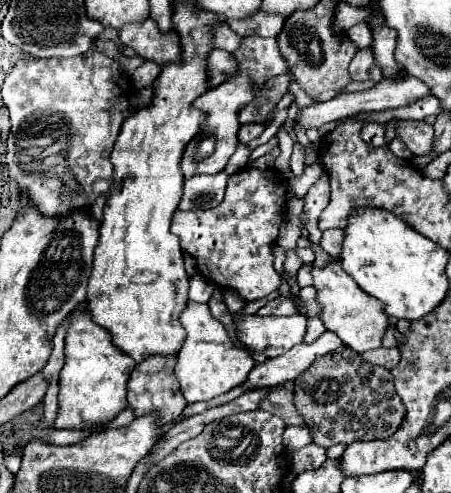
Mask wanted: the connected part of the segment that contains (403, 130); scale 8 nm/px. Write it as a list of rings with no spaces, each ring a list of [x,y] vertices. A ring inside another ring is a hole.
[[[399,120],[397,136],[415,156],[431,156],[433,150],[433,126],[417,120]]]

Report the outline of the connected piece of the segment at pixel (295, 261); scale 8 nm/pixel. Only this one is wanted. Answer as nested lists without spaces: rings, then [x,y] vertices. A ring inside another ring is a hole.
[[[289,250],[292,252],[287,252],[286,260],[284,262],[284,270],[294,279],[296,279],[297,272],[303,265],[302,260],[296,255],[294,250]]]

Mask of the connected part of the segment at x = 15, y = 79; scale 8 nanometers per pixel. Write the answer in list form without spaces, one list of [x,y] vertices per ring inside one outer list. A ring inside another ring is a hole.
[[[93,46],[89,52],[73,58],[23,58],[7,74],[1,98],[11,116],[11,134],[7,138],[7,166],[11,178],[35,200],[41,214],[65,216],[73,210],[89,208],[101,192],[109,192],[113,184],[113,166],[109,162],[111,148],[121,130],[121,122],[129,116],[127,90],[121,88],[117,78],[117,66],[103,52],[97,54]]]

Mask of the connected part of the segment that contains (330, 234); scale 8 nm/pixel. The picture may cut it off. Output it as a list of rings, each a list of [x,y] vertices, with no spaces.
[[[325,230],[319,244],[329,256],[339,258],[339,254],[341,254],[341,240],[343,240],[343,232],[341,230]]]

